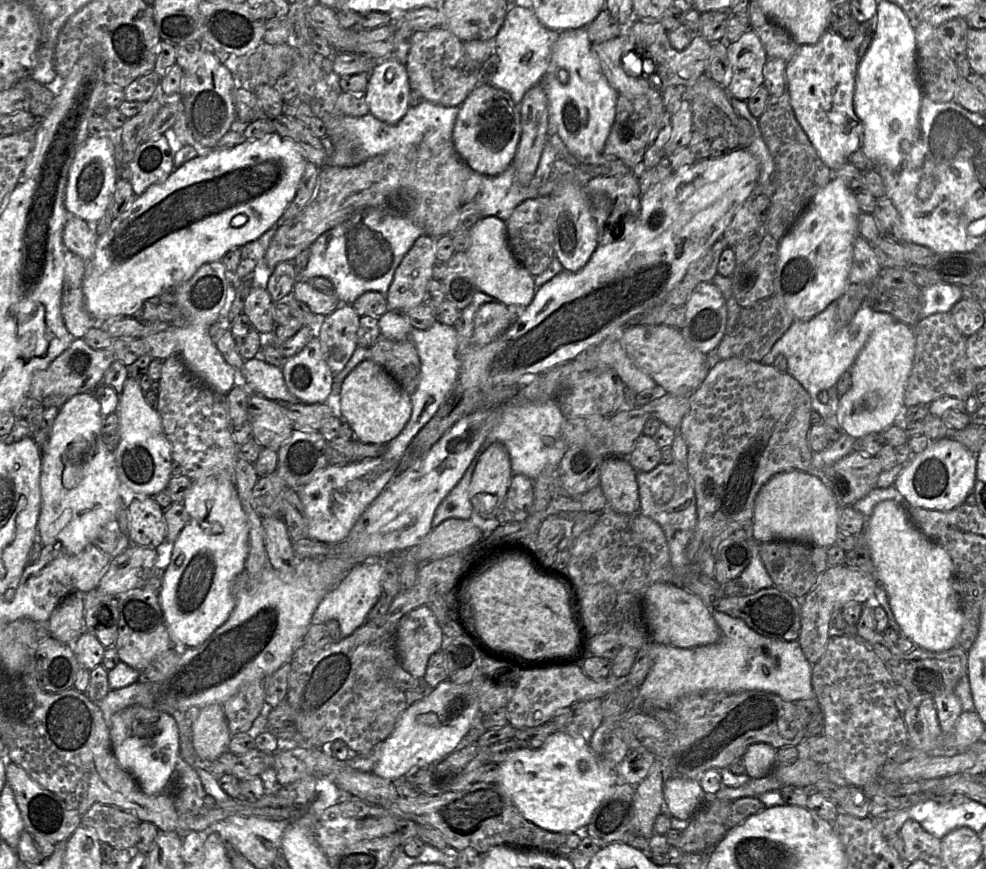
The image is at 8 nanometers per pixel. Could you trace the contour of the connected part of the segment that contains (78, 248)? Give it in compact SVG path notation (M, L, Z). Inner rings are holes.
M69 214L62 238L66 249L78 255L86 263L93 258L98 235L91 231L87 221Z

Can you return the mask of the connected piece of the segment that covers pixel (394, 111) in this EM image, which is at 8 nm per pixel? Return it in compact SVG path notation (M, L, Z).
M393 55L377 60L366 90L370 112L386 123L397 123L411 106L410 94L406 64Z

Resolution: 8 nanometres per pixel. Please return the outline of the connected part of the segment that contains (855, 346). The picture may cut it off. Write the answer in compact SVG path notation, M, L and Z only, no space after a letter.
M837 301L810 320L795 320L763 359L763 363L773 366L776 357L785 357L788 364L787 373L808 392L812 409L824 419L831 413L831 407L819 401L818 393L835 386L839 376L850 370L858 353L876 328L895 321L889 313L876 311L864 304L856 311L849 324L841 326L838 325L836 312Z

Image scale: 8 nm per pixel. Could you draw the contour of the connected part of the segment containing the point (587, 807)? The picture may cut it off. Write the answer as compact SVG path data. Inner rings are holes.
M556 731L538 748L521 748L501 763L500 786L524 818L534 825L556 833L580 833L598 808L610 798L618 785L616 771L609 767L581 738Z

